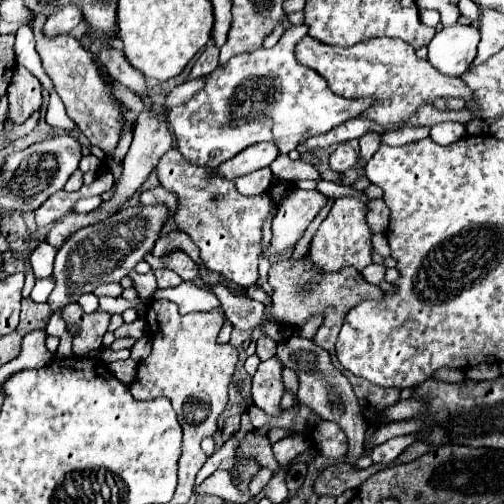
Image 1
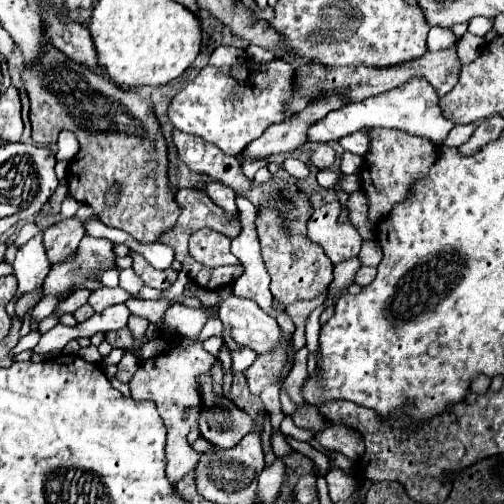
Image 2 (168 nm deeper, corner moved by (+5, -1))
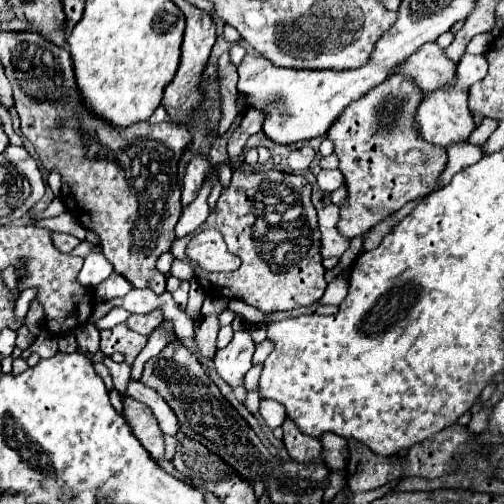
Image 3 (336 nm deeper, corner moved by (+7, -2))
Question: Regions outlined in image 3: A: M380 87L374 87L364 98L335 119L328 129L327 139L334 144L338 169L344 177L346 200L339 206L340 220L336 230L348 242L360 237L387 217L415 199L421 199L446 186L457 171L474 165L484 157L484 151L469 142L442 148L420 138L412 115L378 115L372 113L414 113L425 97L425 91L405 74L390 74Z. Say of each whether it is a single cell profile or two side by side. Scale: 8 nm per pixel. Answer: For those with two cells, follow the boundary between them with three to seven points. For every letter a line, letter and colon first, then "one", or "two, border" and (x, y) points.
A: two, border (446, 149), (447, 163), (440, 176), (441, 185)

